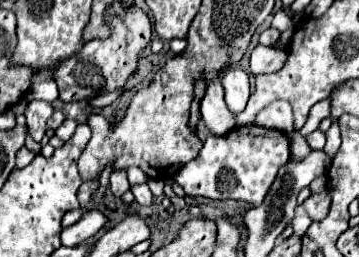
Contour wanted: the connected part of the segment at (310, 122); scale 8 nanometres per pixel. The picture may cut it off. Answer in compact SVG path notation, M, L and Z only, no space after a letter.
M329 98L319 103L316 103L309 112L309 117L305 125L300 129L301 135L306 137L316 129L318 129L320 122L330 117L330 101Z

